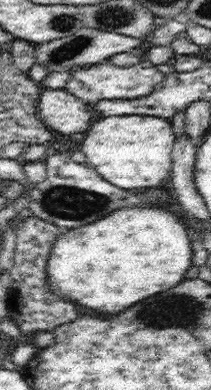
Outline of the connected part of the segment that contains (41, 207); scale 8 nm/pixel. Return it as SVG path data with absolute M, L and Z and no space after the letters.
M63 151L59 153L51 152L43 160L47 169L47 178L41 183L37 183L31 189L29 195L31 201L29 209L33 216L59 227L59 231L64 234L67 230L93 223L97 219L103 219L105 215L121 207L135 207L148 204L145 196L137 190L121 189L115 185L109 185L109 181L103 181L101 175L93 169L87 167L89 163L77 163Z

